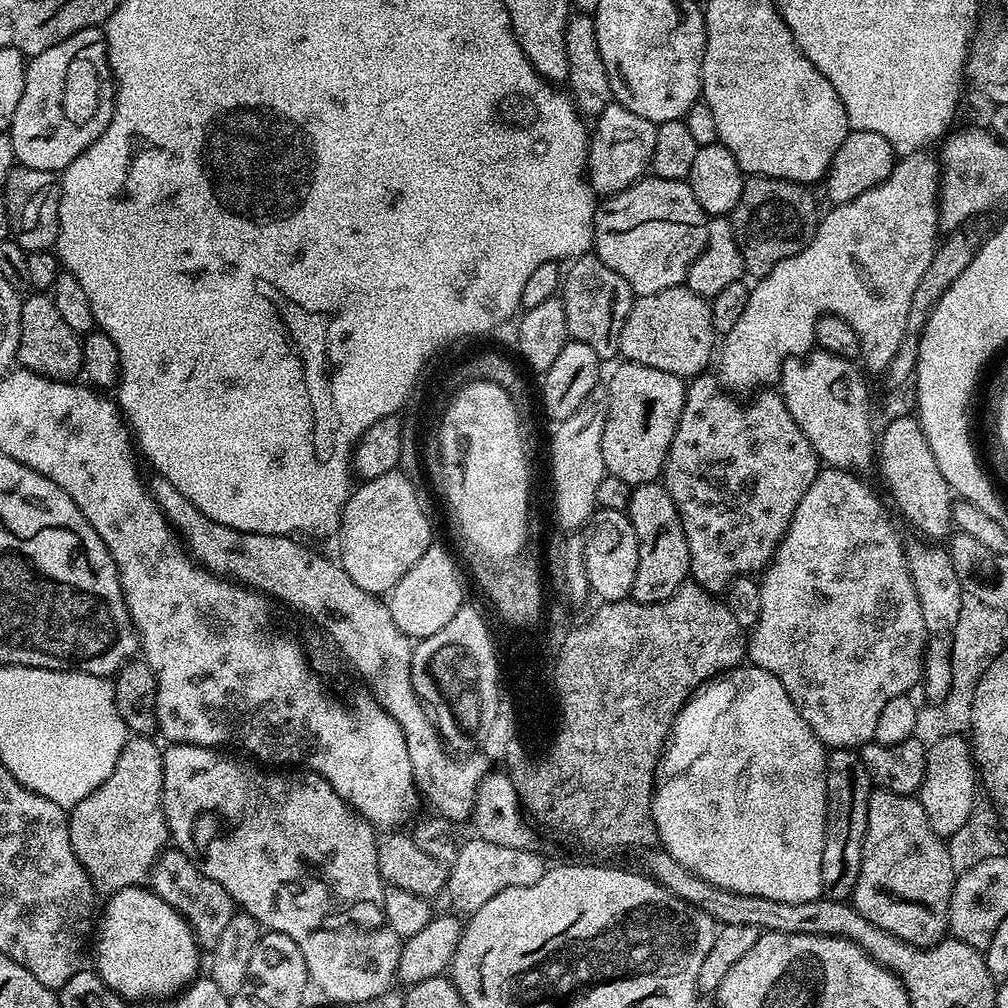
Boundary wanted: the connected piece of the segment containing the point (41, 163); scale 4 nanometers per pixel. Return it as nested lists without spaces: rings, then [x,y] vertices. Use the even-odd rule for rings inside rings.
[[[99,27],[78,30],[78,34],[58,42],[58,46],[50,46],[50,50],[42,50],[42,54],[27,61],[22,98],[18,98],[18,106],[14,110],[10,125],[17,161],[26,168],[63,173],[64,169],[70,166],[70,162],[74,162],[74,158],[86,151],[102,134],[102,130],[110,126],[110,118],[115,109],[114,81],[112,69],[108,67],[103,31]]]

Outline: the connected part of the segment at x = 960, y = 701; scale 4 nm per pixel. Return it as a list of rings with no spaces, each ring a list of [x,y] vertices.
[[[973,596],[965,599],[952,634],[952,688],[939,705],[940,717],[936,724],[928,728],[929,736],[926,736],[926,740],[929,745],[938,742],[940,736],[955,736],[965,731],[965,712],[970,704],[968,695],[986,674],[986,666],[990,666],[990,662],[994,662],[994,658],[1005,651],[1004,620],[1005,613],[986,606],[986,602],[978,602],[978,598]]]

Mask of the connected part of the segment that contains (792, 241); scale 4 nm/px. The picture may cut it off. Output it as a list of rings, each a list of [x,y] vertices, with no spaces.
[[[749,175],[744,181],[742,198],[730,214],[732,229],[742,250],[745,273],[752,278],[770,274],[778,262],[798,254],[814,238],[818,223],[816,200],[809,189],[793,180]]]

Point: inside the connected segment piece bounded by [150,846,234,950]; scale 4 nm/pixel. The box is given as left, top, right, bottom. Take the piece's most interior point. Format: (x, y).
(176, 879)

